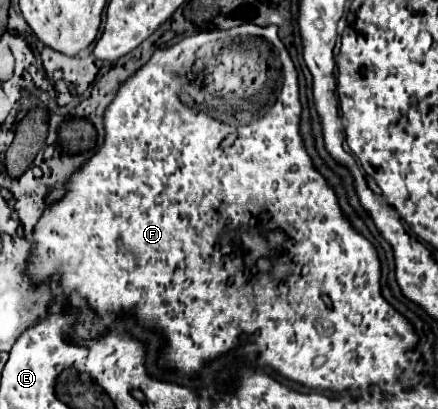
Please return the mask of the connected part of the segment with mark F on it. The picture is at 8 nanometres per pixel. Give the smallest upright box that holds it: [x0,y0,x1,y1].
[28,23,418,393]

